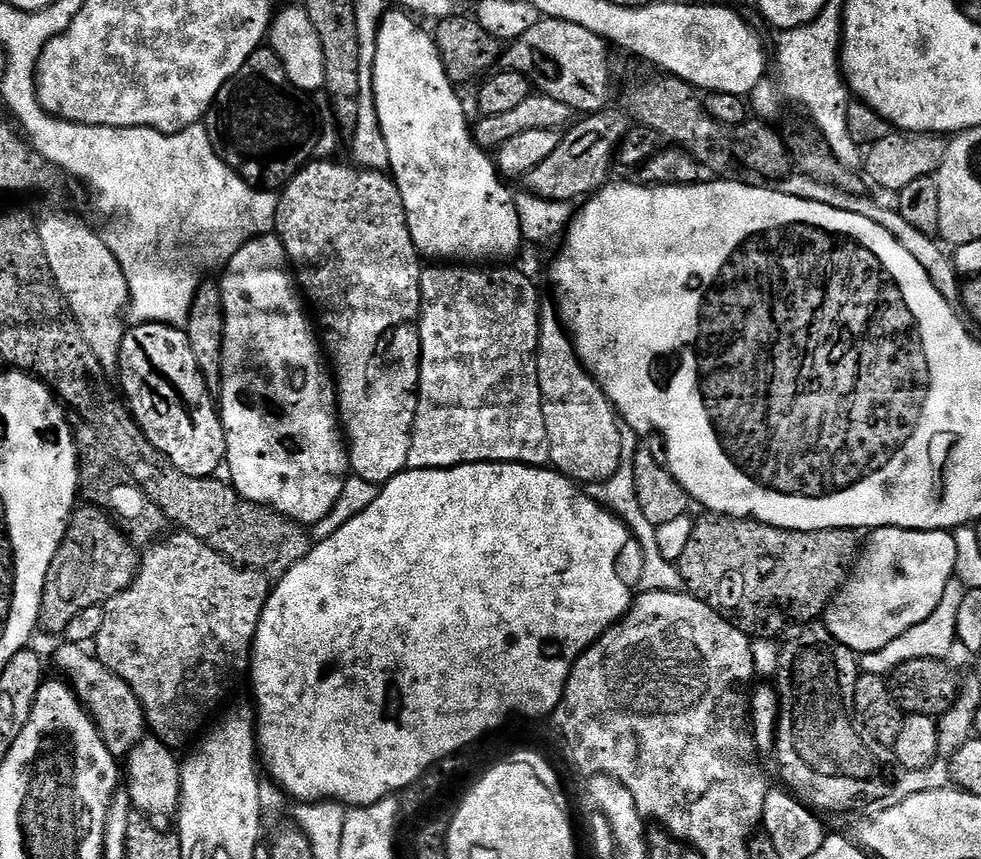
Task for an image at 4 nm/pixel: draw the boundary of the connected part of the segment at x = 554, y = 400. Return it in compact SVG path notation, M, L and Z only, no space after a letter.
M544 306L540 309L536 365L538 386L542 394L542 414L546 418L551 467L569 480L584 486L609 480L626 454L626 445L622 442L620 433L622 424L614 405L606 398L591 372L576 357L572 338L555 307Z

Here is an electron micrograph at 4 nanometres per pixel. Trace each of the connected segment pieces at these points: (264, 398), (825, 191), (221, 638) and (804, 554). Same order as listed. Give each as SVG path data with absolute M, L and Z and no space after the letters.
M269 234L258 236L255 240L246 242L246 246L242 246L242 250L238 250L238 254L234 254L234 258L228 261L222 275L224 275L224 280L219 281L219 286L222 290L222 302L224 303L226 334L224 335L224 371L222 373L222 383L218 389L218 407L220 409L220 421L224 424L224 433L228 443L226 472L228 468L229 474L232 475L230 477L232 487L245 500L255 504L266 504L269 508L283 514L283 516L289 516L298 524L311 526L330 514L331 508L338 502L339 495L342 494L345 480L350 475L348 449L345 437L342 435L342 425L337 416L336 381L325 357L322 355L321 341L314 331L313 321L306 311L305 301L302 299L296 277L290 271L288 255L279 236Z
M803 174L795 175L785 175L784 179L779 181L778 191L790 198L802 198L810 202L822 202L826 206L834 206L838 210L862 214L862 218L870 218L874 222L878 222L878 226L890 230L890 234L894 234L894 238L898 238L898 242L902 242L902 246L906 246L906 250L910 250L910 254L914 258L918 258L918 263L922 265L922 270L926 270L926 274L930 274L930 282L934 284L938 290L938 294L942 294L942 298L946 298L946 302L950 307L955 309L961 307L961 277L958 275L956 265L953 264L953 257L948 252L947 254L944 253L943 250L945 251L945 249L933 237L922 234L920 230L916 230L914 226L910 226L910 223L906 222L900 211L895 207L883 208L878 201L871 200L868 194L851 196L849 192L838 190L826 182L818 182L814 178Z
M176 530L173 533L173 536L170 536L171 534L165 535L163 539L152 544L143 553L140 569L136 571L135 582L126 590L122 590L122 594L110 598L107 604L104 605L106 622L102 622L102 630L98 630L98 634L94 637L94 644L100 647L97 648L98 654L107 664L122 670L122 674L126 674L126 678L130 678L130 682L134 682L134 686L138 686L138 690L142 692L142 698L146 698L146 706L150 706L150 714L153 721L158 725L159 730L161 728L164 731L165 738L168 740L180 740L195 726L196 719L231 684L238 683L243 676L251 677L253 675L256 657L256 639L259 637L258 622L262 618L262 610L268 601L270 580L263 572L245 570L233 564L221 552L214 551L209 544L202 542L197 536L191 536L190 533L183 530Z
M704 514L701 520L694 523L694 534L690 534L690 543L678 561L678 567L684 579L685 589L702 602L706 602L717 614L742 630L746 635L770 634L771 636L784 636L787 628L795 629L797 626L807 626L819 621L825 615L829 604L837 593L843 589L849 577L853 575L856 561L862 551L862 540L853 529L827 528L826 530L810 530L809 532L795 532L789 528L775 528L772 524L764 524L761 520L750 520L742 516L722 516L719 514Z

